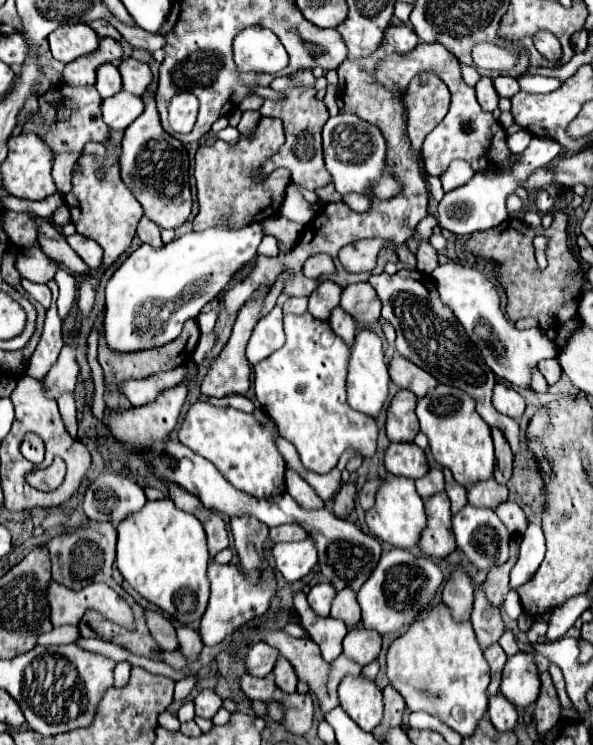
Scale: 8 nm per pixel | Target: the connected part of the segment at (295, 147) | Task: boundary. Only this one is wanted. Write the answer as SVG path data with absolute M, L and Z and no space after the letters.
M300 70L300 72L292 74L292 78L298 82L298 86L286 92L284 102L266 100L264 106L260 108L260 112L270 112L270 116L278 116L284 122L284 130L286 130L286 144L280 148L278 154L274 154L262 166L262 172L270 174L276 168L286 168L286 170L290 170L290 180L292 182L304 186L306 190L318 190L318 188L332 182L332 176L328 174L328 170L324 166L322 138L320 138L322 126L328 120L328 110L326 110L324 102L316 100L316 90L314 90L316 78L312 76L312 70Z

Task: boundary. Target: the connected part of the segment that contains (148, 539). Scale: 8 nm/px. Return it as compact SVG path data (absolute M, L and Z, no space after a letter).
M170 498L146 502L140 512L130 514L118 526L116 566L120 574L142 598L184 626L198 622L208 606L210 582L206 578L206 566L209 560L206 532L200 520L178 510Z

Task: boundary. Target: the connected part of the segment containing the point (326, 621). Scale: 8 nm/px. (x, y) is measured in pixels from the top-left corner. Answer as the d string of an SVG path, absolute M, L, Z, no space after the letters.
M304 592L294 594L294 608L296 608L296 612L300 612L300 620L302 620L302 626L306 628L306 632L308 632L308 636L320 646L322 658L326 662L336 660L342 654L342 640L348 632L344 622L334 620L330 616L328 618L316 616L312 612L312 608L308 606Z

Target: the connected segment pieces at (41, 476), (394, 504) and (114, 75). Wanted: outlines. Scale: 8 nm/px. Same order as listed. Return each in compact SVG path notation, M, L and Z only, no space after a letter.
M55 457L53 463L43 470L32 470L26 480L30 482L30 486L38 488L42 492L55 490L62 484L66 473L65 462Z
M388 476L376 494L374 510L366 512L366 524L370 528L370 534L382 542L388 542L398 548L416 546L426 528L426 514L424 514L424 502L416 492L414 480Z
M104 64L98 68L96 90L102 98L110 98L122 90L122 76L114 64Z

